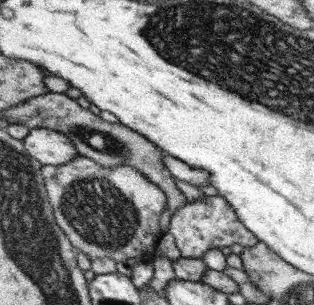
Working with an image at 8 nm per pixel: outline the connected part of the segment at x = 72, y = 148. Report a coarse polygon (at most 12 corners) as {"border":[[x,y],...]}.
{"border":[[34,128],[23,141],[43,165],[66,165],[80,156],[72,138]]}

